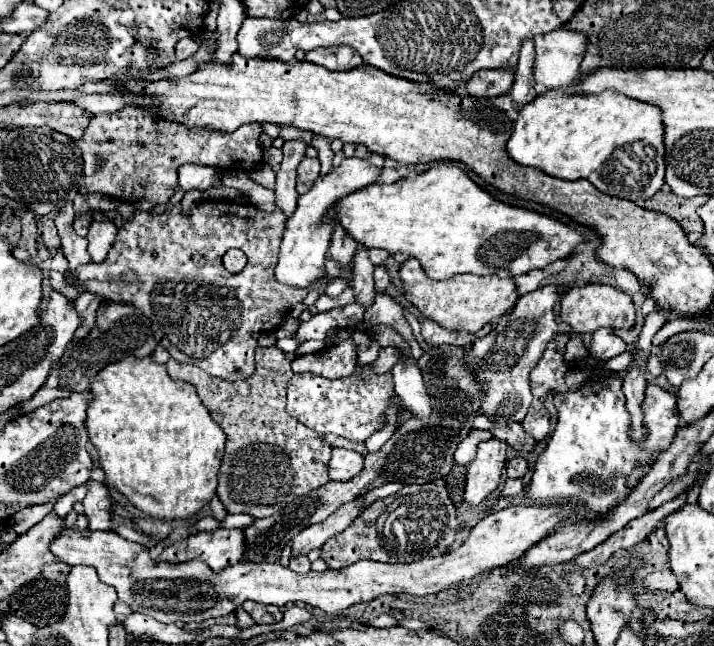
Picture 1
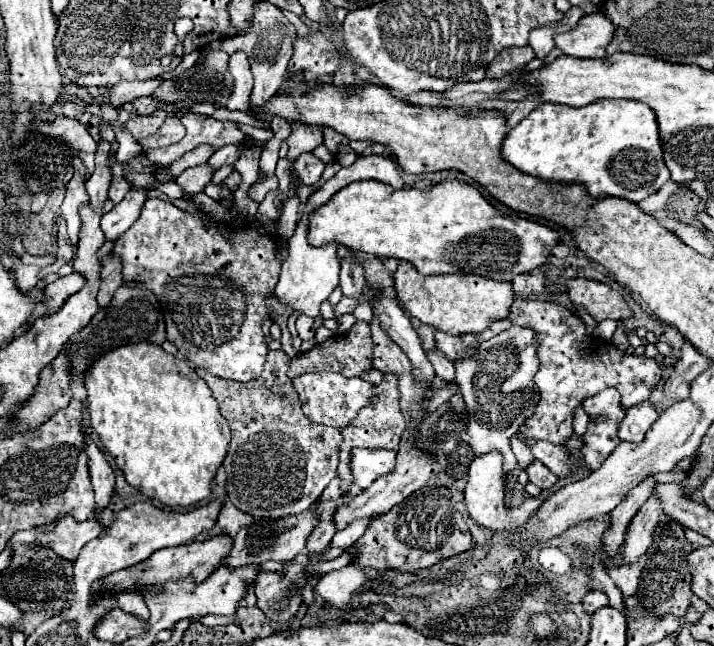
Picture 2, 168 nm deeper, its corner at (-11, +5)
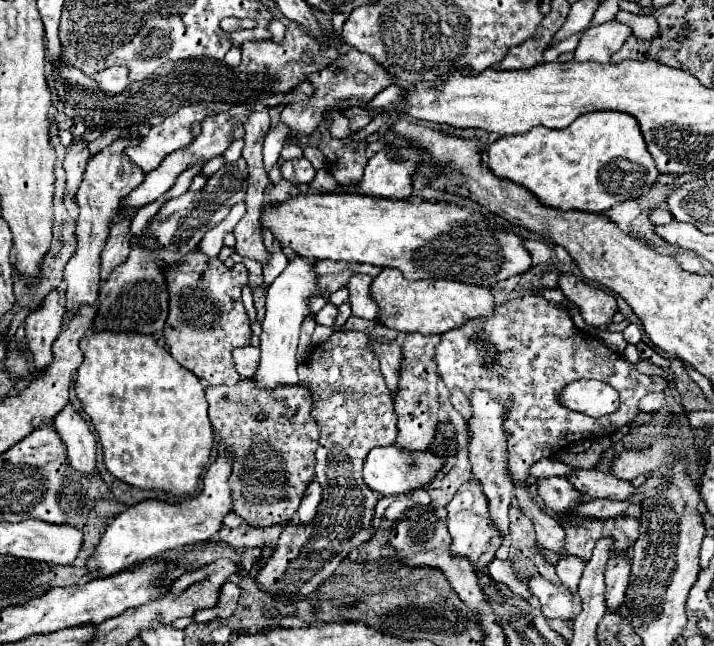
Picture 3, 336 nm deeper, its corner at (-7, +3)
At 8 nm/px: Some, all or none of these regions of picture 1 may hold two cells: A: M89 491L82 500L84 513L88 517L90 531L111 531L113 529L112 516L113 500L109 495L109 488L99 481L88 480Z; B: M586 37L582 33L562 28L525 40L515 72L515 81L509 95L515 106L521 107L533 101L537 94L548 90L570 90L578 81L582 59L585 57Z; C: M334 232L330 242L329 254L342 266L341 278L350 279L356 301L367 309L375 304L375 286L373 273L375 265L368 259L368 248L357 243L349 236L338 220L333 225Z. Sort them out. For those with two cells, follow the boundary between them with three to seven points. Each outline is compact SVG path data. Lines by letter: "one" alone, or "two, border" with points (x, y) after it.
A: one
B: two, border (533, 40), (533, 89), (537, 93)
C: two, border (359, 244), (352, 257), (350, 278)

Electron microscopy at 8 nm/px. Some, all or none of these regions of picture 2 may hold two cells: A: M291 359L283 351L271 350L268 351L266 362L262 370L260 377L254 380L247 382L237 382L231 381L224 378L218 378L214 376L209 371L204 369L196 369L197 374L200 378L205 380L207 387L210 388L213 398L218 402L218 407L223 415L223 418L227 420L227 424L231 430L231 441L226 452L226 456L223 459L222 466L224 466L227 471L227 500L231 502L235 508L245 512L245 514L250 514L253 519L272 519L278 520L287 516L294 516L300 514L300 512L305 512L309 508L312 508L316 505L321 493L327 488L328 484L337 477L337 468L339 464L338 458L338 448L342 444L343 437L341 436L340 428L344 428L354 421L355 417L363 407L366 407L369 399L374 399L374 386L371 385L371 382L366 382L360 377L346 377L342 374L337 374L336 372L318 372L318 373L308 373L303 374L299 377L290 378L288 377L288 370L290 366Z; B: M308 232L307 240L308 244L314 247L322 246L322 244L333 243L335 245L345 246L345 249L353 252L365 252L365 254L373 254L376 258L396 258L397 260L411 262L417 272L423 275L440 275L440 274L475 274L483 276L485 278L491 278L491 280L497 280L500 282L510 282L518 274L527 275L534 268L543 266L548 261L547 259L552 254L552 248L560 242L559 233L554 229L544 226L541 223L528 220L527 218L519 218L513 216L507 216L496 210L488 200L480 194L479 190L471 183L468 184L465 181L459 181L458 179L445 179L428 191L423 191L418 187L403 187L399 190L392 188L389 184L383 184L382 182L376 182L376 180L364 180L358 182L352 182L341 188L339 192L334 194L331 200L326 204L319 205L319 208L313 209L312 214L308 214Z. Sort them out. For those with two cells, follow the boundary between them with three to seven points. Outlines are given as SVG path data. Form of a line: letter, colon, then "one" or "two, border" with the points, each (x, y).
A: two, border (292, 378), (292, 386), (297, 392), (300, 408), (316, 423), (323, 423), (339, 429)
B: one

